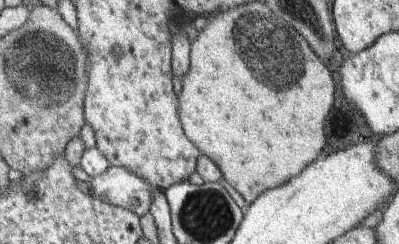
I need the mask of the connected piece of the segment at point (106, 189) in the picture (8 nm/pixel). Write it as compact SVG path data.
M112 165L109 172L91 178L88 185L90 193L107 204L135 210L143 216L151 212L153 187L148 180L127 168Z

